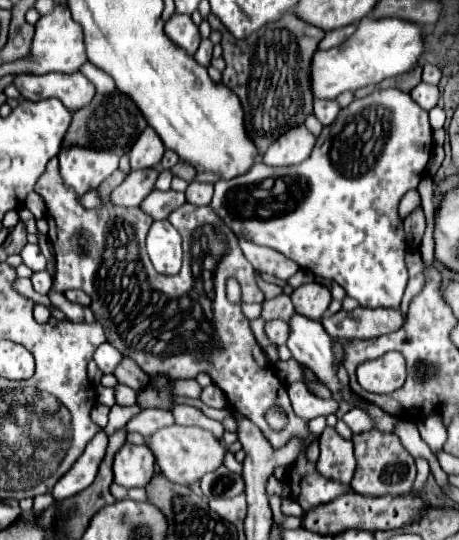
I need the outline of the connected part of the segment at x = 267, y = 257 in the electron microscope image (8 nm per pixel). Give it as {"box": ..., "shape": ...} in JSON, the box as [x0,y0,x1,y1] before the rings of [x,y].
{"box":[240,239,300,281],"shape":[[[240,239],[240,247],[246,255],[246,259],[254,265],[256,271],[260,273],[270,273],[282,281],[288,281],[300,267],[286,259],[282,253],[274,251],[274,249],[268,249],[268,247],[260,247],[260,245],[254,245],[246,239]]]}

